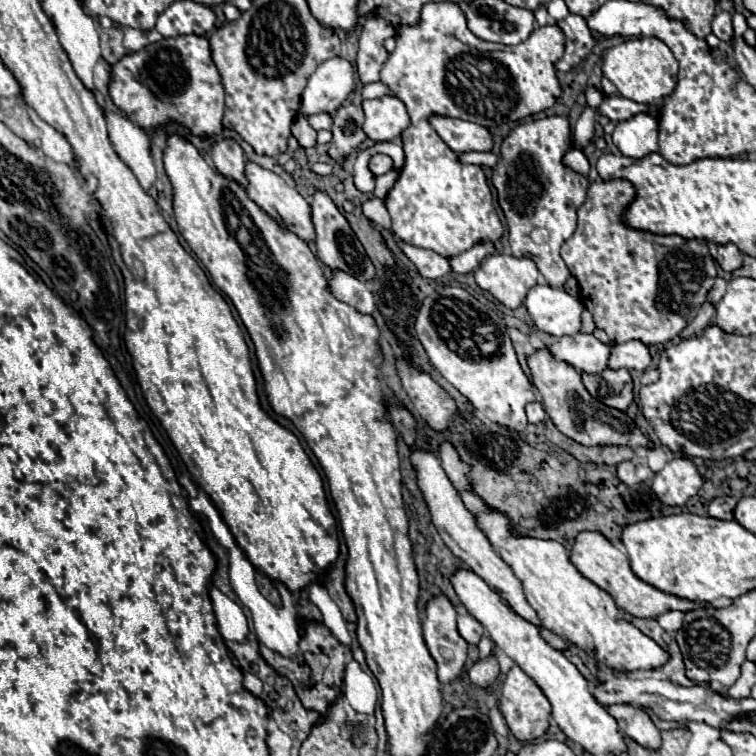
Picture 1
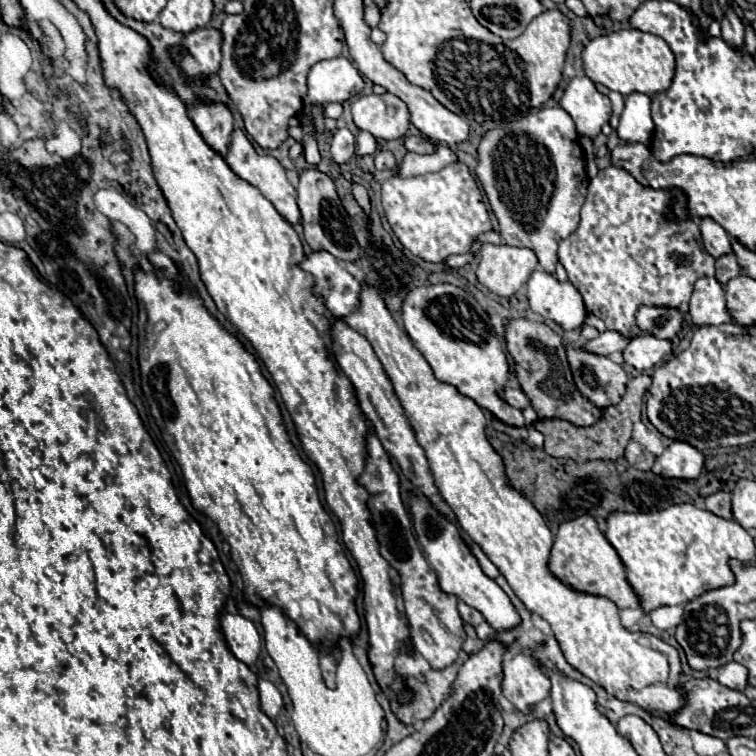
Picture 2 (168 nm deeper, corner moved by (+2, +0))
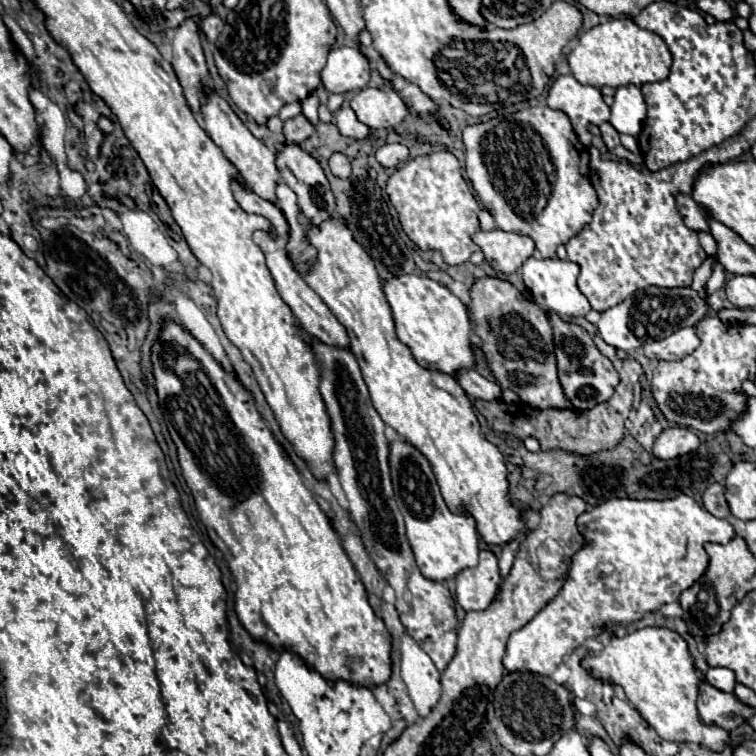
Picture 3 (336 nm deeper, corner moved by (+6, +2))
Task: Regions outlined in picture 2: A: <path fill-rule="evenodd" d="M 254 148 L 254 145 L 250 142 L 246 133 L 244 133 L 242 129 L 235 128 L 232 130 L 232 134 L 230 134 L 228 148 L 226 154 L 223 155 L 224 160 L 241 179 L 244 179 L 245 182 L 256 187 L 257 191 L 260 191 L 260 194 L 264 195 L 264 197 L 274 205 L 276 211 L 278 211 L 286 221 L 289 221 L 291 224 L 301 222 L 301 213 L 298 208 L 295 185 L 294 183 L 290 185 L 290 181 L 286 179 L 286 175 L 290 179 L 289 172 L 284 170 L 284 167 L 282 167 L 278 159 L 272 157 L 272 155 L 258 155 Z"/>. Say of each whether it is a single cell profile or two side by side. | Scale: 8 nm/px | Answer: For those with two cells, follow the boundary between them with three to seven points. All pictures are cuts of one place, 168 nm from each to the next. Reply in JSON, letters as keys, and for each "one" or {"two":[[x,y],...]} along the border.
{"A":"one"}

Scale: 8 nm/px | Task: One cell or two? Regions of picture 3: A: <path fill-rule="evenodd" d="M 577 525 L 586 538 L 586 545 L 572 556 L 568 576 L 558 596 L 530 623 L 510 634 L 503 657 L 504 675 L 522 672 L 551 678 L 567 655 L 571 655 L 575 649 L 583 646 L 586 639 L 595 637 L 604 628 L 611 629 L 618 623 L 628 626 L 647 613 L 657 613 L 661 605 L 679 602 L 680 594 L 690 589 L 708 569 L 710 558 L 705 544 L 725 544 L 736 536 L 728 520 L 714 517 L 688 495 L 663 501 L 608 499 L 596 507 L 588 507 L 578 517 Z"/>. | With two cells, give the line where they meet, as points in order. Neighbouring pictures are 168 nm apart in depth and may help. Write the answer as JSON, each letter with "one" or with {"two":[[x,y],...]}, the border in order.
{"A":"one"}

